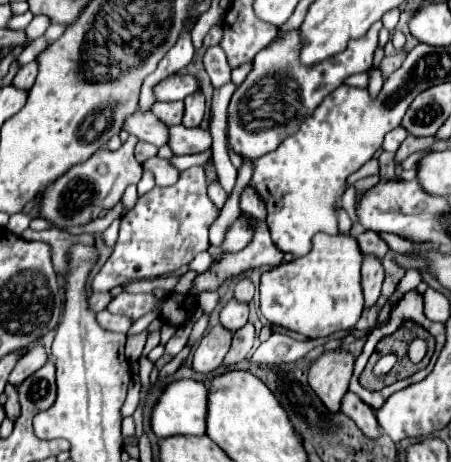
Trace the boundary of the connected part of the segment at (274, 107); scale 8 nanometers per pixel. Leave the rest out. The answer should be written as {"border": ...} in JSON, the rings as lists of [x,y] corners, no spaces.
{"border":[[[378,21],[368,29],[368,33],[356,41],[348,43],[348,49],[332,61],[322,61],[320,65],[300,65],[296,61],[296,49],[300,49],[300,29],[288,31],[278,37],[270,47],[262,49],[254,61],[252,71],[246,75],[242,85],[234,91],[228,107],[228,145],[242,159],[256,159],[274,151],[286,137],[298,131],[300,123],[312,113],[320,101],[332,93],[342,81],[354,73],[370,73],[370,93],[376,97],[384,77],[378,67],[374,67],[372,57],[378,45],[378,31],[382,23]]]}

